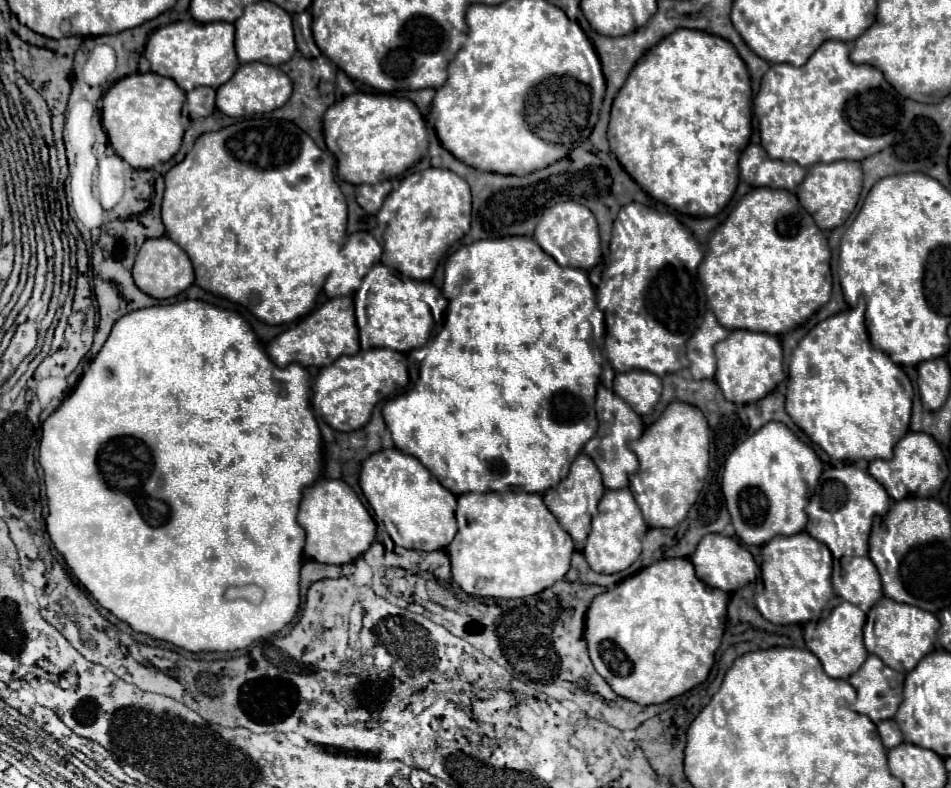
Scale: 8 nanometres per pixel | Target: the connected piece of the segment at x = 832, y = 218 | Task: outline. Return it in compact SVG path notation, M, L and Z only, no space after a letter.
M838 160L838 162L830 162L830 164L810 166L804 182L796 190L796 196L800 198L800 204L812 214L814 222L822 230L832 230L836 226L842 226L848 220L848 216L854 212L858 198L860 198L860 190L862 190L860 162Z

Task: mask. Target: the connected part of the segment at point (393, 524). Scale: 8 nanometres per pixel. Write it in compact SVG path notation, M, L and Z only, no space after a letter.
M396 448L380 450L360 470L362 492L397 546L414 550L444 550L456 536L456 496L434 480L430 470L414 456Z

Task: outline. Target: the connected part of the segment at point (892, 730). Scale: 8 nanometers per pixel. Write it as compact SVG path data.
M884 720L884 722L880 722L880 724L878 724L878 732L880 732L882 742L884 742L884 746L886 746L888 750L894 748L894 746L898 746L898 744L902 742L902 732L900 732L900 728L896 726L894 720Z

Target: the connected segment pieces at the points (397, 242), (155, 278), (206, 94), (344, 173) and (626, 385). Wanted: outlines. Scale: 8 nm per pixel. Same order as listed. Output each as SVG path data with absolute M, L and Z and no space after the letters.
M428 168L424 172L408 174L400 180L398 188L390 192L384 206L376 214L376 230L374 236L378 238L382 246L381 262L388 266L396 276L402 279L430 280L434 274L440 258L446 254L446 250L460 240L470 230L470 188L466 180L462 180L458 174L442 168Z
M168 236L150 238L142 244L142 248L136 256L134 268L132 268L132 276L140 290L144 290L148 296L154 296L160 300L178 296L194 282L194 270L192 270L192 262L190 262L188 254L180 246L176 246L176 242L172 242Z
M198 86L196 90L186 94L186 104L190 116L210 116L214 112L214 98L216 90L208 86Z
M356 92L324 114L324 140L338 160L338 176L350 184L378 184L412 168L428 149L426 121L408 98Z
M632 370L614 376L613 390L632 406L632 410L636 410L636 414L644 416L652 414L656 402L660 400L662 380L652 372Z

